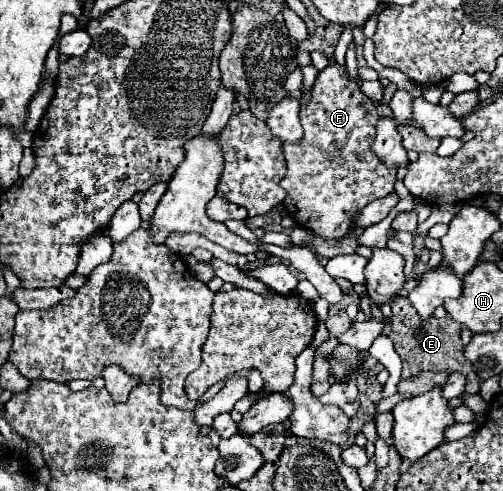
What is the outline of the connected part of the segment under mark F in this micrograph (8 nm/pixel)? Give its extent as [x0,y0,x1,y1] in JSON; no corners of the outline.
[281,63,397,239]

